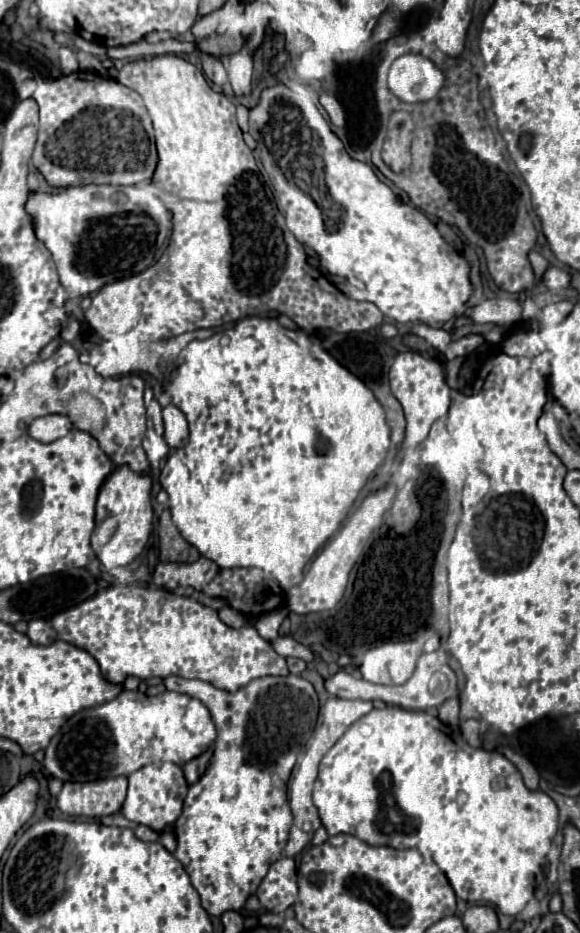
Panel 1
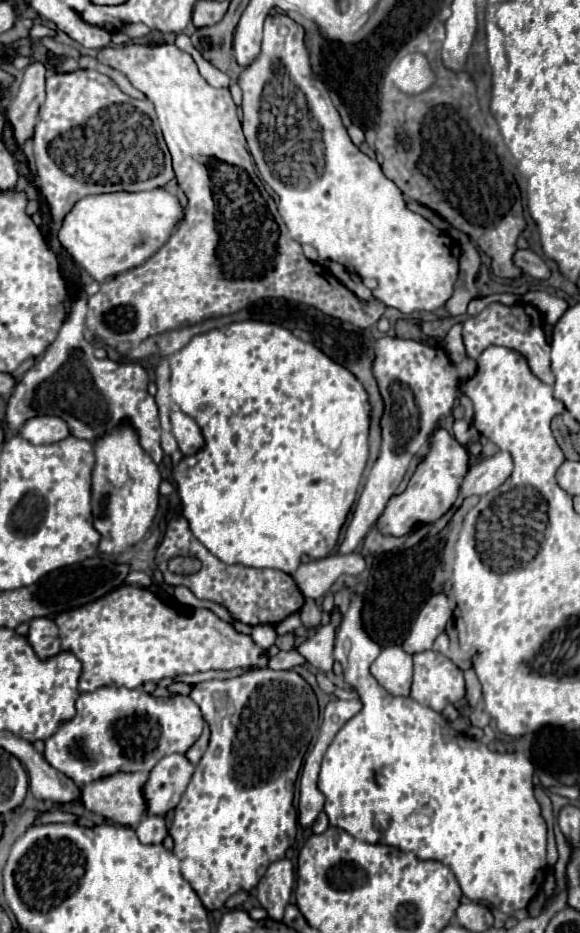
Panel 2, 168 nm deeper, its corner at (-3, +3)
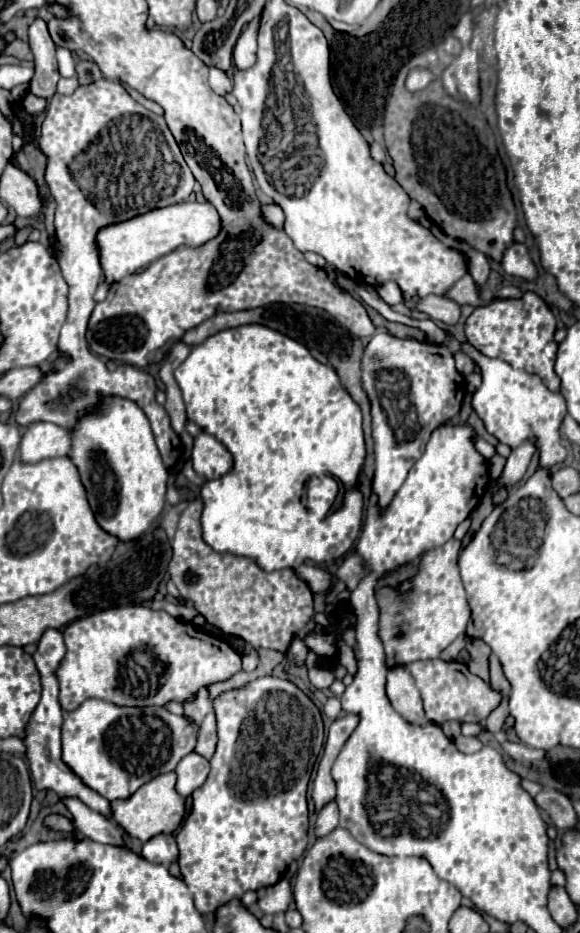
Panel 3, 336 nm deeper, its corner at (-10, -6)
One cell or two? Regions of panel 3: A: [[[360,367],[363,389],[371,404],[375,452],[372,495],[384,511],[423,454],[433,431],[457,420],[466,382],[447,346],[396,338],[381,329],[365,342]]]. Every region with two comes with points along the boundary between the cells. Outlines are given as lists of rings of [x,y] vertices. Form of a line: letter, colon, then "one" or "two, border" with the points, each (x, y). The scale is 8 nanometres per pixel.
A: one

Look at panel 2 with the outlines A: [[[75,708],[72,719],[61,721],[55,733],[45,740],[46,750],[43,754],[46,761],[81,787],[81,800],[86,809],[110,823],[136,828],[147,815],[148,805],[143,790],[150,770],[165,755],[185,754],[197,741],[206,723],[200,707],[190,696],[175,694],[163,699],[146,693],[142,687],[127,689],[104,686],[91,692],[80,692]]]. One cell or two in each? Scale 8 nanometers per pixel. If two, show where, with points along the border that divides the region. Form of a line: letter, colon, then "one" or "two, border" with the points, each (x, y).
A: two, border (148, 774), (141, 771), (115, 772), (107, 777), (98, 778), (81, 788)

